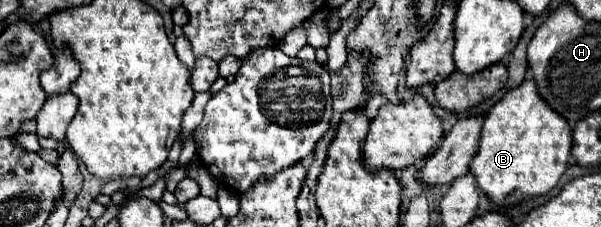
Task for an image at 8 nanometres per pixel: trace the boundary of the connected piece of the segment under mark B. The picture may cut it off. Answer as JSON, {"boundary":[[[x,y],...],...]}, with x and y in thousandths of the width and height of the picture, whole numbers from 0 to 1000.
{"boundary":[[[877,352],[864,388],[847,396],[807,511],[797,652],[790,696],[780,722],[780,758],[790,775],[790,802],[817,881],[817,899],[847,916],[877,881],[880,863],[903,863],[917,828],[927,819],[933,767],[940,758],[950,687],[950,564],[923,485],[910,467],[910,449],[894,414],[890,361]]]}

